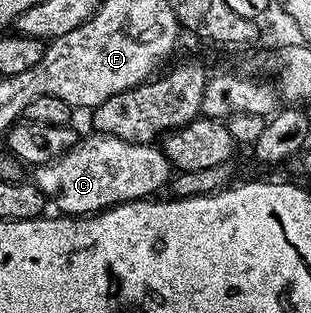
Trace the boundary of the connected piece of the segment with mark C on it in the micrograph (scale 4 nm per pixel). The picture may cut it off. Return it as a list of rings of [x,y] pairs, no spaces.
[[[89,132],[82,142],[74,141],[63,157],[36,167],[31,178],[62,215],[92,216],[122,202],[152,199],[156,190],[168,187],[174,170],[160,145],[135,144],[119,140],[119,136]]]

